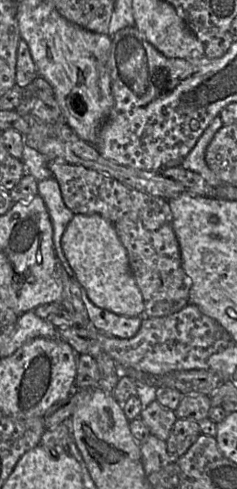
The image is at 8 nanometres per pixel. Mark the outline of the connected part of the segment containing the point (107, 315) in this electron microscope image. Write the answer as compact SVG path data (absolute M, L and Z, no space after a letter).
M73 278L72 292L81 299L91 323L103 334L121 339L129 339L137 334L142 317L126 317L117 315L94 305L85 289Z

